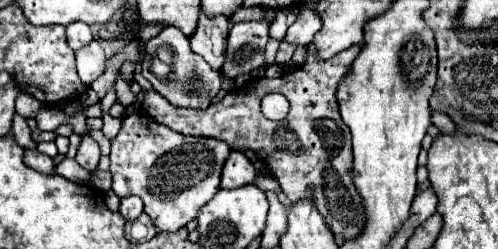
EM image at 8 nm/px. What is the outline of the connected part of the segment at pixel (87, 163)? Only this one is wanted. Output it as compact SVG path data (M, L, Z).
M88 135L82 139L80 143L80 149L78 149L78 155L76 155L76 161L88 169L88 171L94 171L98 167L98 159L100 159L100 147L98 143Z

